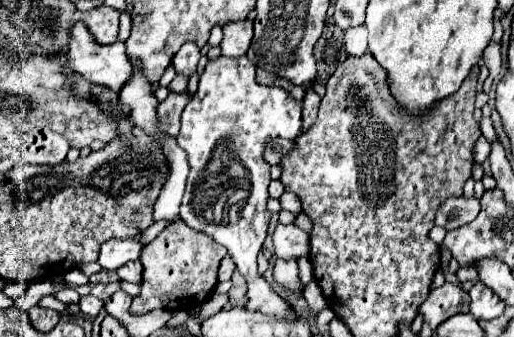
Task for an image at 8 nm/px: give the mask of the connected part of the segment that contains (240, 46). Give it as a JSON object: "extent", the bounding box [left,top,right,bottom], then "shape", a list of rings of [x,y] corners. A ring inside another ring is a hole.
{"extent":[222,22,252,58],"shape":[[[236,22],[236,24],[226,24],[224,28],[224,40],[222,40],[222,54],[228,58],[238,58],[244,56],[250,40],[252,40],[252,22]]]}

